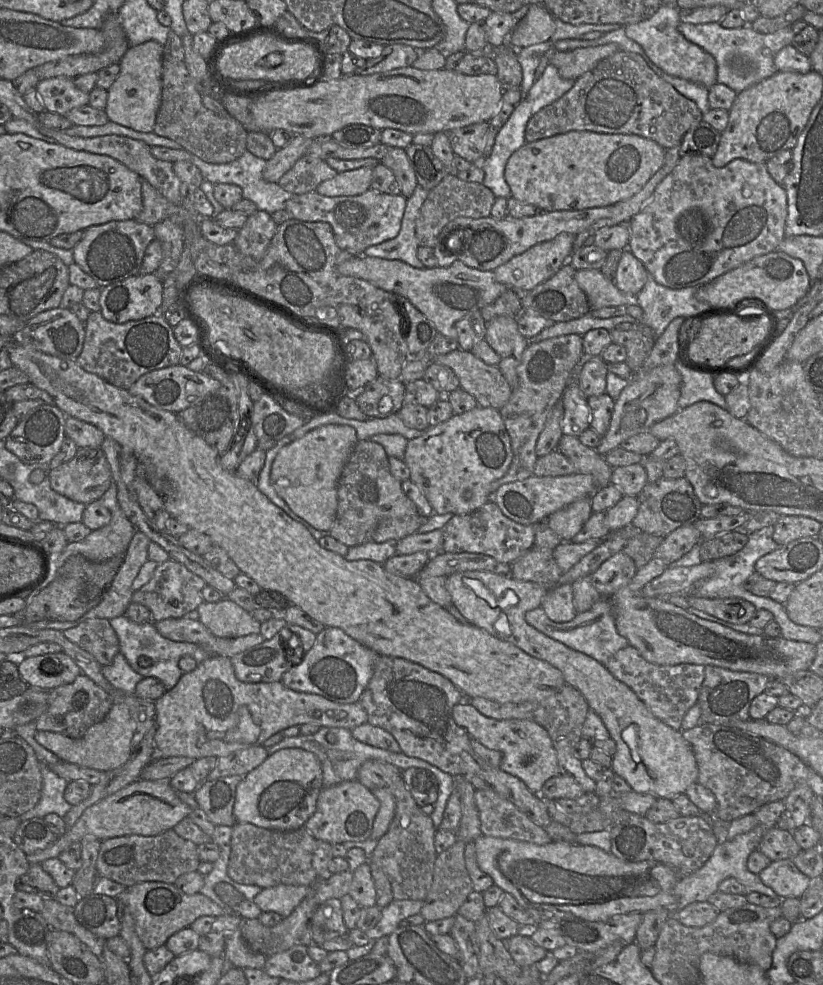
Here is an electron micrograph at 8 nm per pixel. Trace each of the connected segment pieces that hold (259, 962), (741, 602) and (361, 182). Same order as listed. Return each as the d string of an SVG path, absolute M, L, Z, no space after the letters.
M239 929L226 935L226 948L224 951L224 958L230 962L234 967L263 969L267 957L261 953L252 951Z
M687 598L690 606L734 624L749 623L757 612L752 603L742 598Z
M364 166L354 170L339 172L332 179L321 182L316 192L327 196L355 196L371 188L373 168Z

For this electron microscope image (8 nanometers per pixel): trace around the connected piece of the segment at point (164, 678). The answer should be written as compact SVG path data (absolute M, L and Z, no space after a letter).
M125 615L108 620L117 633L120 653L126 658L131 668L144 678L159 679L167 690L175 687L184 673L178 665L181 657L185 655L191 656L198 664L214 655L205 651L201 645L191 642L176 642L163 637L157 631L154 621L136 623Z

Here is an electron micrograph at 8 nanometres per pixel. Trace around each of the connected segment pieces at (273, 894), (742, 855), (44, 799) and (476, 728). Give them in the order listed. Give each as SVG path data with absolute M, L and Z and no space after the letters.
M280 884L263 888L253 902L262 912L275 912L285 918L310 894L310 889L307 886Z
M761 824L753 830L738 835L731 840L720 843L716 846L712 856L698 870L690 875L683 877L675 886L674 894L677 898L676 905L669 909L673 914L676 911L686 907L694 902L705 902L709 897L718 891L719 884L726 878L733 877L738 880L747 890L747 892L757 892L768 896L774 902L780 905L781 898L769 887L765 886L759 876L751 873L747 869L747 859L749 855L758 848L764 834L771 828Z
M40 760L39 768L42 774L41 798L33 809L19 816L21 821L44 818L50 813L55 813L63 818L72 807L64 798L68 782L54 773L48 764Z
M461 701L452 709L455 723L463 727L472 739L488 749L500 751L500 769L522 780L534 794L540 794L545 781L559 774L556 750L548 732L530 720L497 720L480 713L468 701Z

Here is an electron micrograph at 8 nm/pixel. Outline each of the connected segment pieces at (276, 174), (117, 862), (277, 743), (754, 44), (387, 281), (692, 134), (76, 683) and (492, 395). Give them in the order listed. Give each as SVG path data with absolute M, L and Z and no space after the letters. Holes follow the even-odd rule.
M296 135L285 147L278 149L266 162L263 178L267 182L278 183L279 179L289 171L296 161L307 153L313 139Z
M174 829L156 836L127 835L102 841L97 859L98 876L108 878L125 887L142 882L174 884L183 874L198 872L198 846L180 837Z
M323 726L319 727L314 734L299 734L292 737L284 737L282 730L270 736L264 741L262 746L267 748L268 755L273 754L274 752L283 748L293 747L302 748L306 751L312 752L319 759L322 766L323 787L329 787L344 781L356 780L359 767L367 760L384 761L396 766L400 770L404 770L410 766L420 766L431 769L431 764L420 758L409 757L401 752L391 752L360 742L353 737L352 731L350 729L342 727ZM327 734L333 734L333 736L336 737L335 743L328 743Z
M719 23L678 25L679 32L690 42L709 53L716 61L717 82L724 84L737 93L773 76L777 69L774 64L775 55L793 40L792 26L782 28L771 34L761 34L750 26L727 29Z
M365 255L354 256L337 266L343 276L366 280L374 286L408 299L442 335L457 341L457 321L468 313L481 310L493 302L508 287L495 279L494 271L481 271L454 261L447 267L417 269L401 260L387 260Z
M703 120L689 129L679 144L680 155L712 157L718 148L721 132Z
M81 673L72 683L49 691L48 708L36 720L36 728L74 739L82 738L90 727L105 719L113 704L113 699L106 691Z
M458 347L457 349L443 355L429 356L427 353L423 353L422 355L416 355L415 357L411 356L411 358L423 360L426 363L426 366L428 363L436 363L449 367L457 376L460 387L475 398L478 406L492 407L499 410L508 402L512 395L512 388L500 372L499 368L484 363L482 360L474 356L471 351L465 351Z

